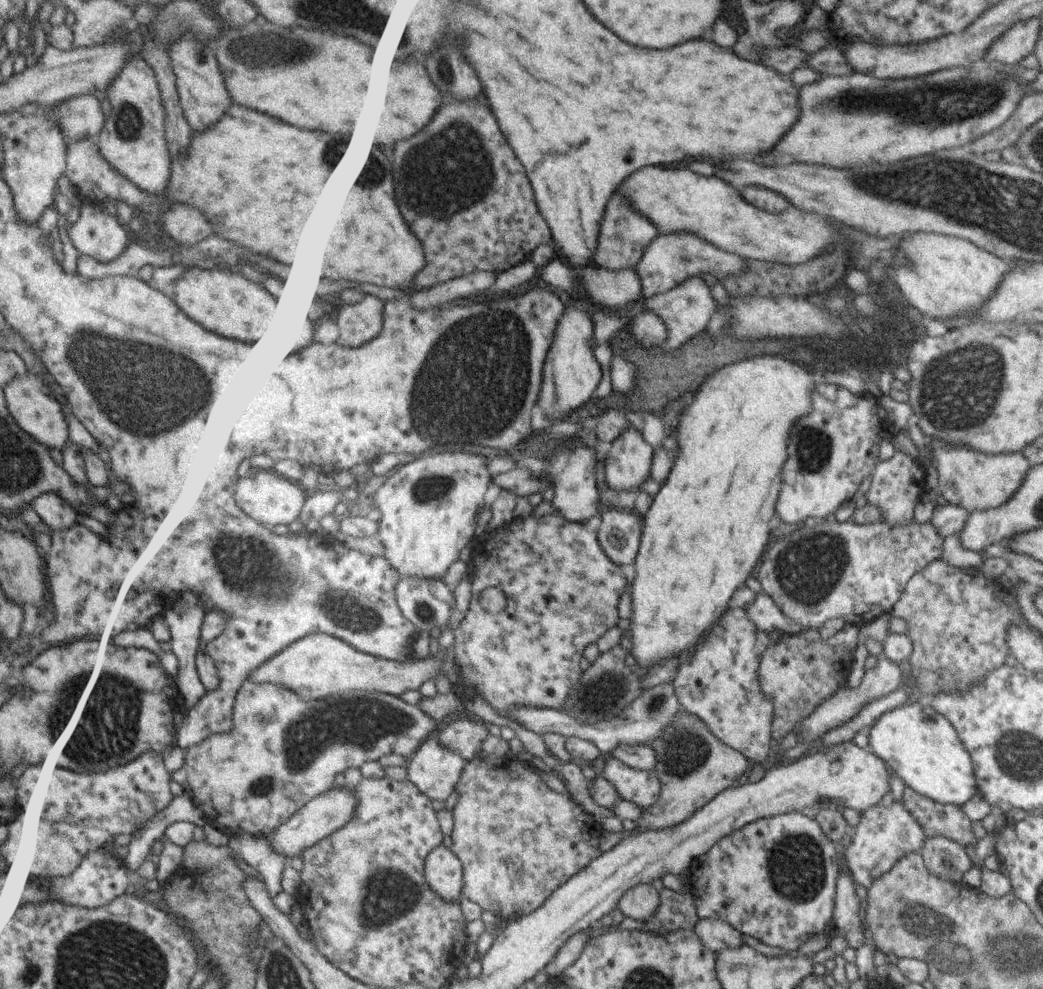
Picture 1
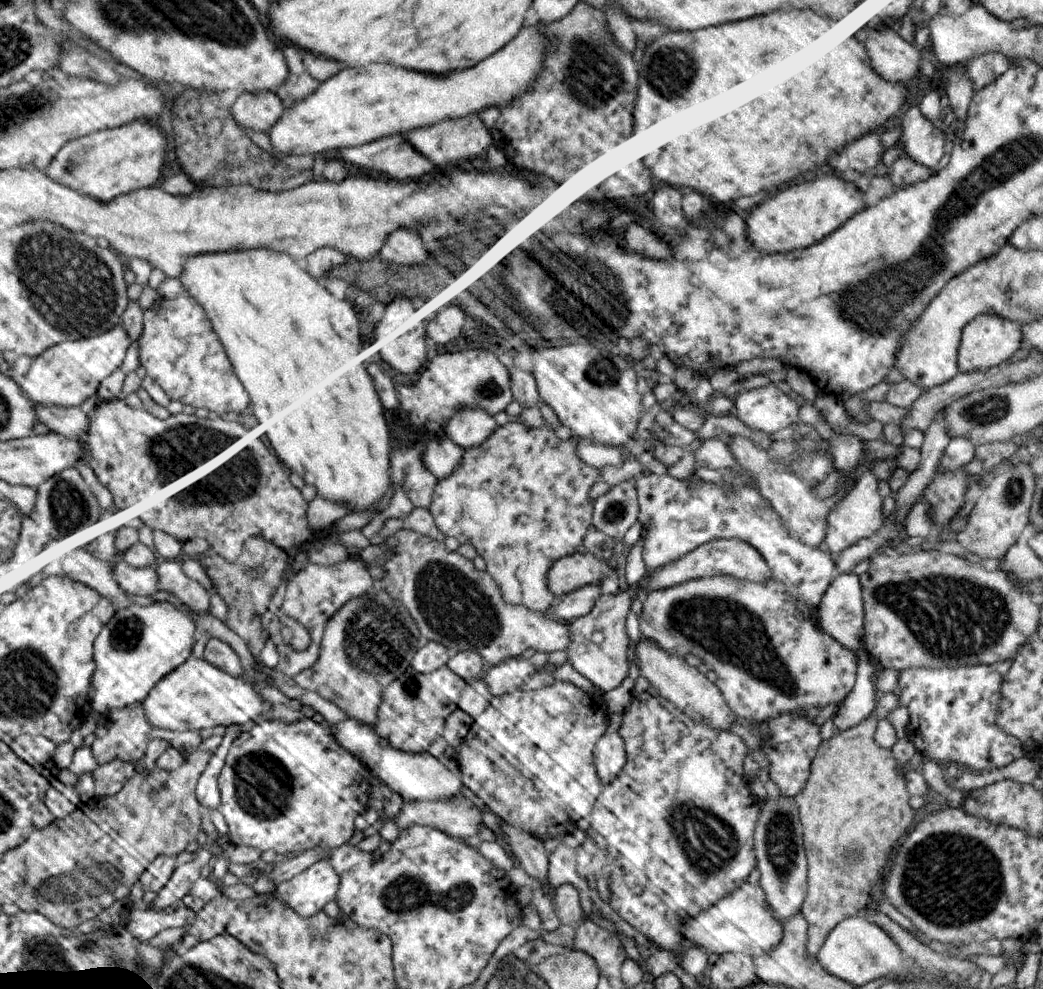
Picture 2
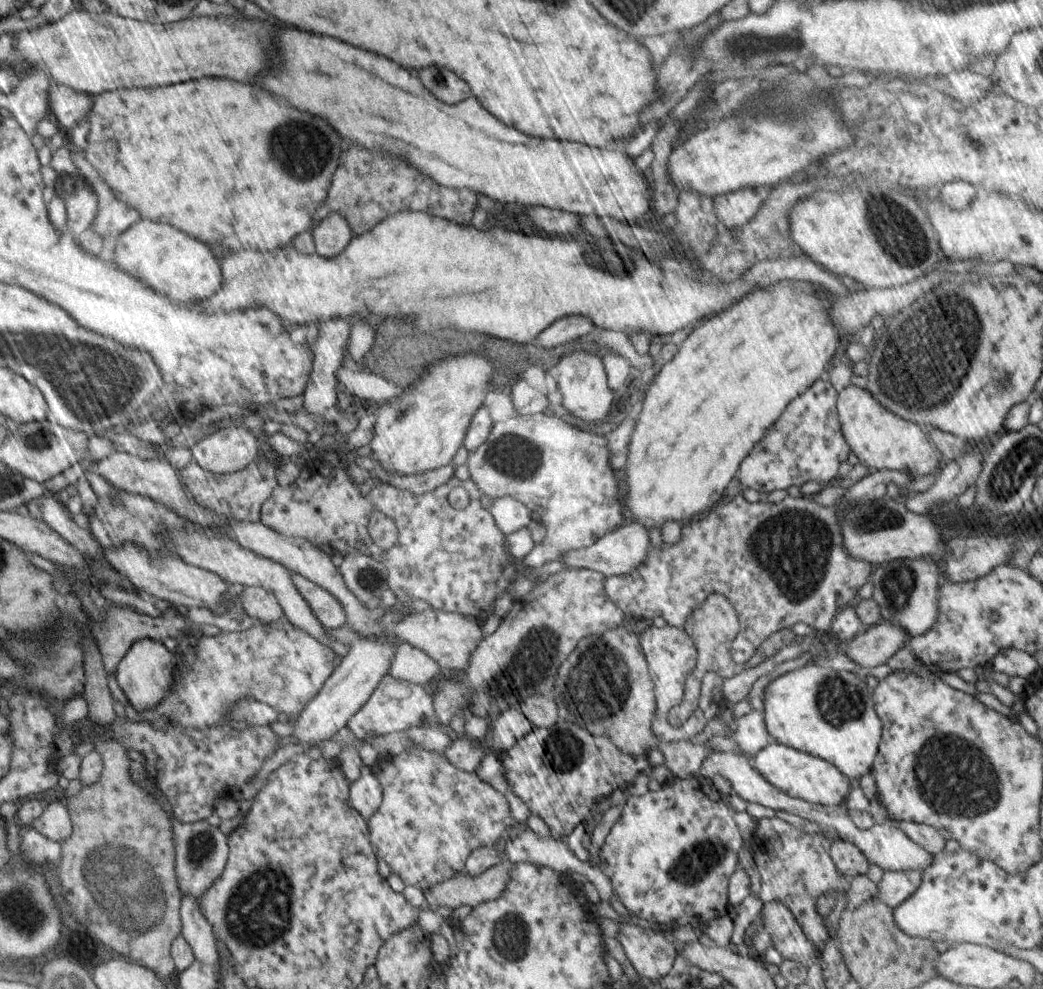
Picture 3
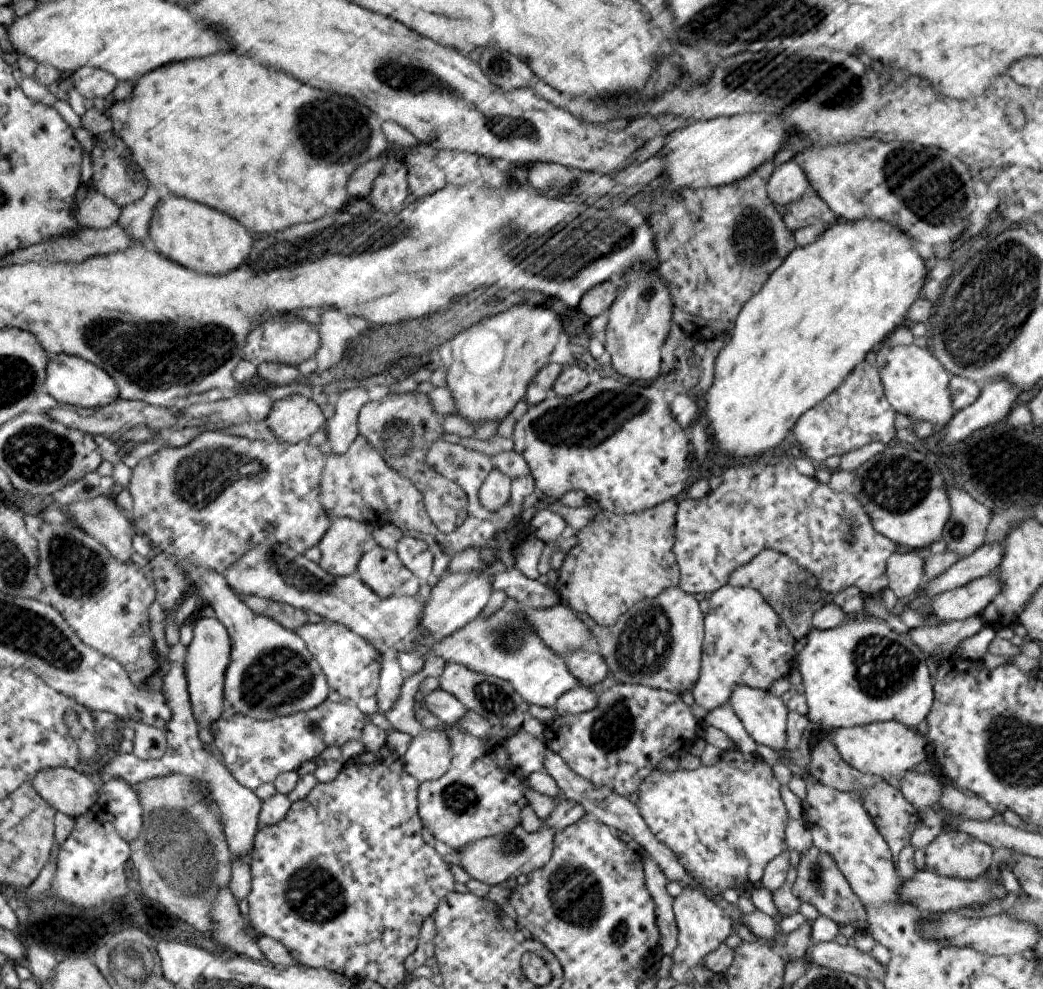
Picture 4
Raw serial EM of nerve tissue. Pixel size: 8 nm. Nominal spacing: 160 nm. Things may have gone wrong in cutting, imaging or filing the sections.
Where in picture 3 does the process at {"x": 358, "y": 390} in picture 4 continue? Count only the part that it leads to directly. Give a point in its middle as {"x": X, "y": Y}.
{"x": 327, "y": 354}

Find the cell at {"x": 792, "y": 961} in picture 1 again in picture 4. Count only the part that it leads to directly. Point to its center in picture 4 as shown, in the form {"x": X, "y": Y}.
{"x": 702, "y": 925}

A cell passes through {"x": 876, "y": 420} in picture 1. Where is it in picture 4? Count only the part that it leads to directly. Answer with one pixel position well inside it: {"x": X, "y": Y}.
{"x": 858, "y": 412}

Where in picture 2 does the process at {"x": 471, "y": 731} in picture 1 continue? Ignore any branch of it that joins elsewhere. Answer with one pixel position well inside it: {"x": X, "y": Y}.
{"x": 453, "y": 604}

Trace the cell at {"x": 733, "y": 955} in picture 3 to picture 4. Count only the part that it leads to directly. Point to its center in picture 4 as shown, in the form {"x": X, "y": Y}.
{"x": 846, "y": 960}

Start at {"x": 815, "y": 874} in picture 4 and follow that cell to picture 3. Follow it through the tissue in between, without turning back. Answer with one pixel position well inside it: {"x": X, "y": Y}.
{"x": 785, "y": 937}

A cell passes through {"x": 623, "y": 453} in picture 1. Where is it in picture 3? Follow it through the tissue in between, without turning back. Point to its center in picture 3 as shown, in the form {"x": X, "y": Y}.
{"x": 581, "y": 375}

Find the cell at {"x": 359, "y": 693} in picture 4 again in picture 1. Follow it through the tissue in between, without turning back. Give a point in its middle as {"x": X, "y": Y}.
{"x": 282, "y": 749}

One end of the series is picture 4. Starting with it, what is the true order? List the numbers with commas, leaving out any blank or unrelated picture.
4, 3, 2, 1

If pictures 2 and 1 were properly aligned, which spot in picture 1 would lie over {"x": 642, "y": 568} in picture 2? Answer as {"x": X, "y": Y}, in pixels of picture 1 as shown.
{"x": 399, "y": 666}

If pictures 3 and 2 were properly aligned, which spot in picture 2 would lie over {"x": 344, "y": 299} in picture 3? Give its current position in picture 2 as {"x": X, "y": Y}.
{"x": 652, "y": 247}

